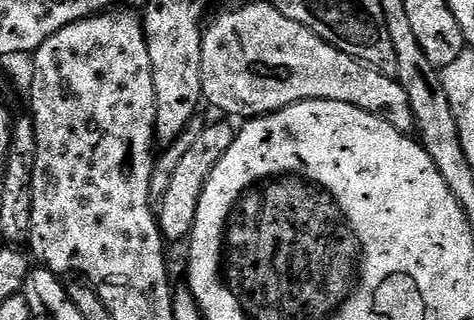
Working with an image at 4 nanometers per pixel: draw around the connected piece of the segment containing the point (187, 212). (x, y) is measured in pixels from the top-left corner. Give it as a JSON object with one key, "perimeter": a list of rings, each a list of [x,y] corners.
{"perimeter":[[[227,120],[216,121],[205,124],[202,135],[198,135],[198,140],[191,146],[191,150],[180,160],[175,173],[169,181],[169,187],[163,190],[164,202],[158,205],[158,220],[160,232],[164,234],[165,242],[183,242],[192,232],[192,224],[198,215],[198,203],[202,199],[202,191],[214,171],[214,167],[230,151],[230,143],[234,143],[237,135],[235,128],[231,129],[227,125]]]}

